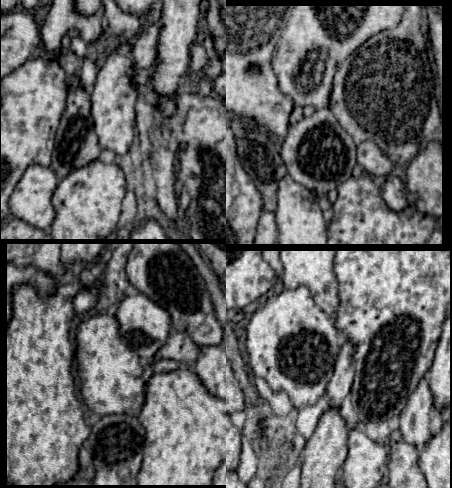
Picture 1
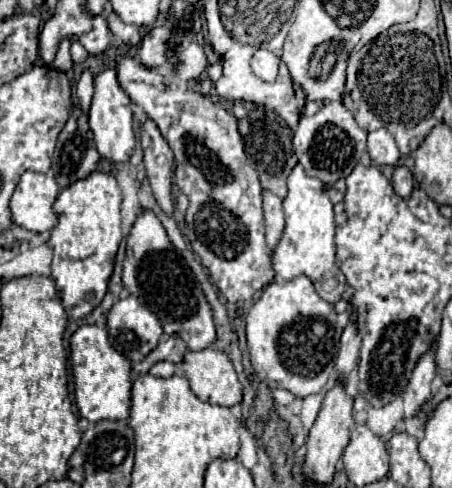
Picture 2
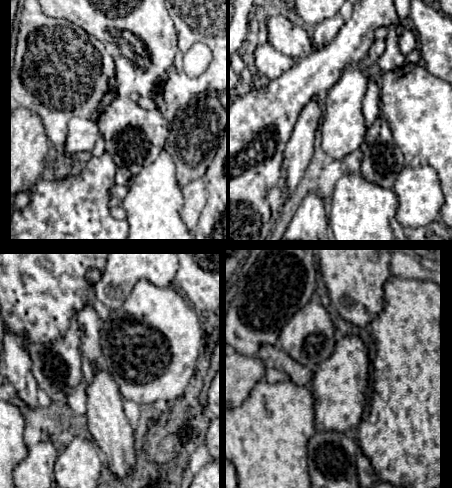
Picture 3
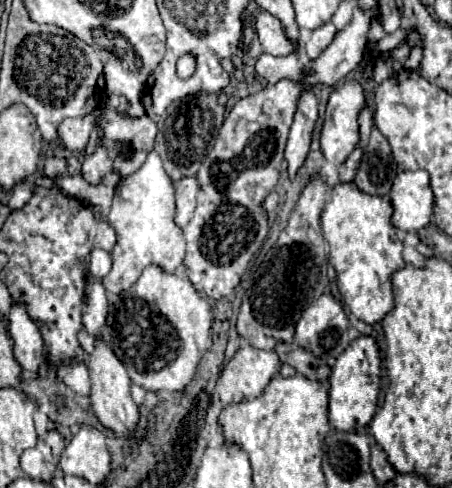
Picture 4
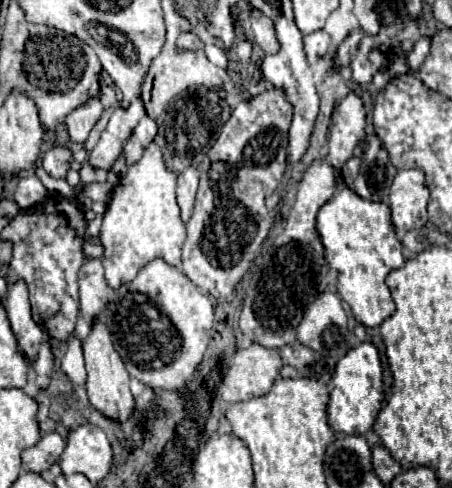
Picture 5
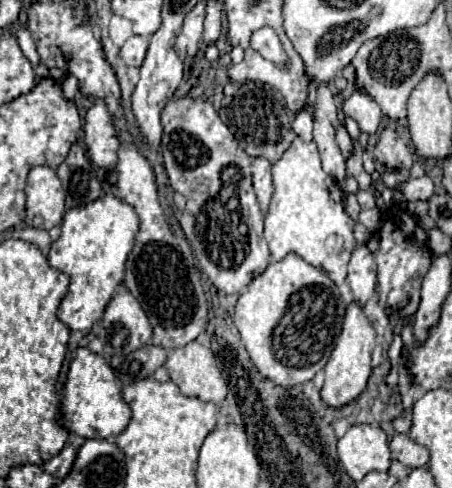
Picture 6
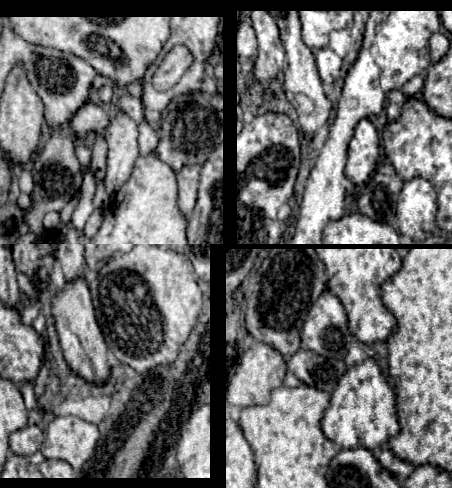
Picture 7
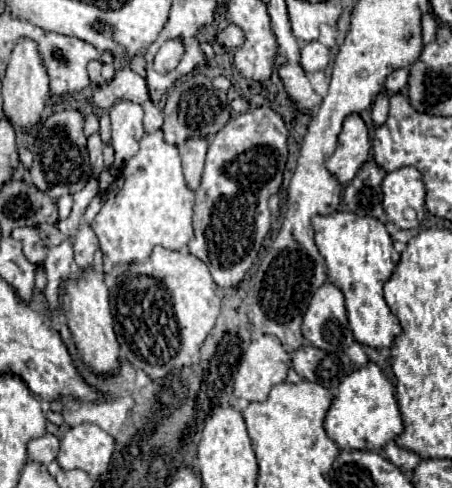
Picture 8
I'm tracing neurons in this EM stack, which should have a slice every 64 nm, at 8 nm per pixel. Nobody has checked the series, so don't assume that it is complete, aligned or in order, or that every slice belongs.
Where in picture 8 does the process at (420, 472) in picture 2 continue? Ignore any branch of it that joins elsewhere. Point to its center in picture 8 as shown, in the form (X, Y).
(43, 450)

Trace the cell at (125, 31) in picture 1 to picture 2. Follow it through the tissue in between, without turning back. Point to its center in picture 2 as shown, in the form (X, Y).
(127, 34)

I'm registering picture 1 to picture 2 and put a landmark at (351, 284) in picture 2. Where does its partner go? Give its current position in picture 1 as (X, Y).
(349, 290)

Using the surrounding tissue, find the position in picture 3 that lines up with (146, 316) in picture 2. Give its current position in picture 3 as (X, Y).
(293, 322)

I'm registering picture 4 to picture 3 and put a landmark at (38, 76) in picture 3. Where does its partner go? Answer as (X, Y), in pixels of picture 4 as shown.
(28, 81)

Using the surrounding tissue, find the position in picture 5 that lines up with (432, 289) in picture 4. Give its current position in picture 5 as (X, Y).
(432, 289)

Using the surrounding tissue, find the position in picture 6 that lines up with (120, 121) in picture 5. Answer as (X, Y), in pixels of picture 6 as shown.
(331, 121)

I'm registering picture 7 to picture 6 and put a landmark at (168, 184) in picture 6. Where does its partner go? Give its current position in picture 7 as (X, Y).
(294, 194)

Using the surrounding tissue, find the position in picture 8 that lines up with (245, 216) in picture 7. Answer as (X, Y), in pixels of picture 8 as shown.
(234, 206)

